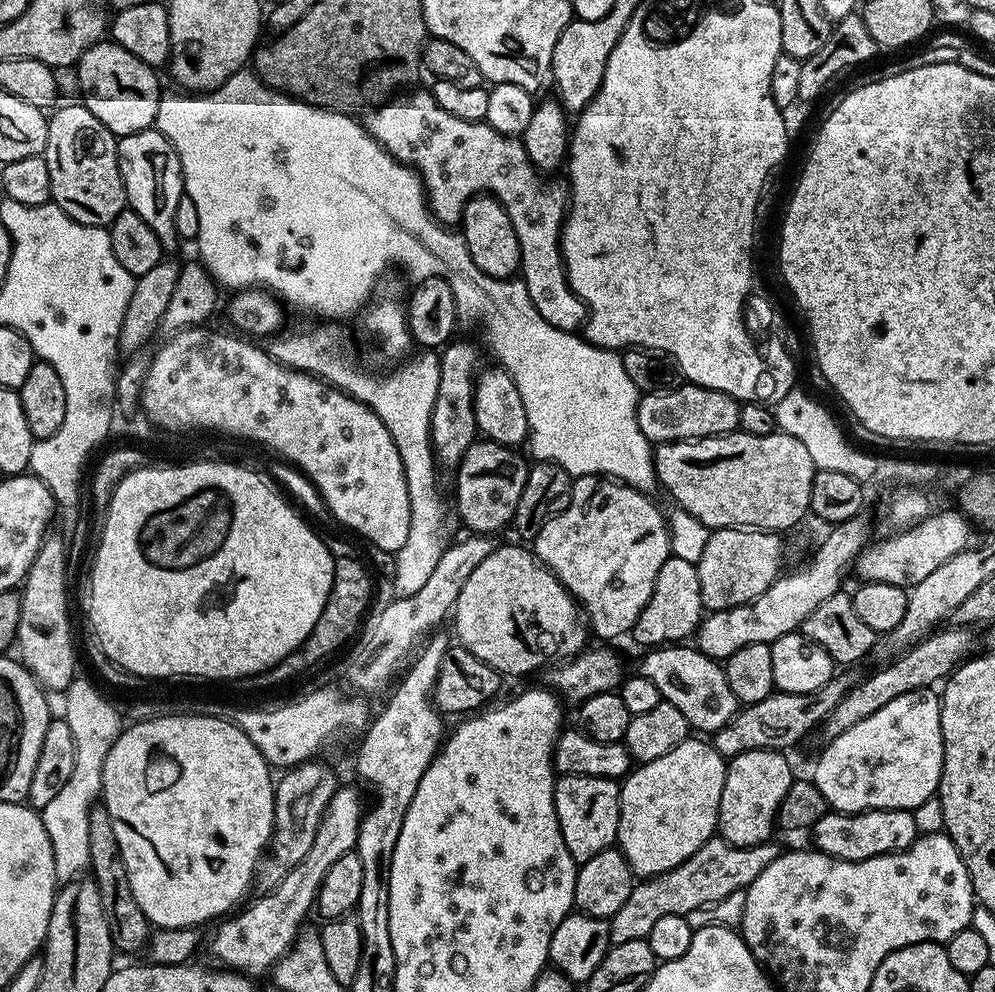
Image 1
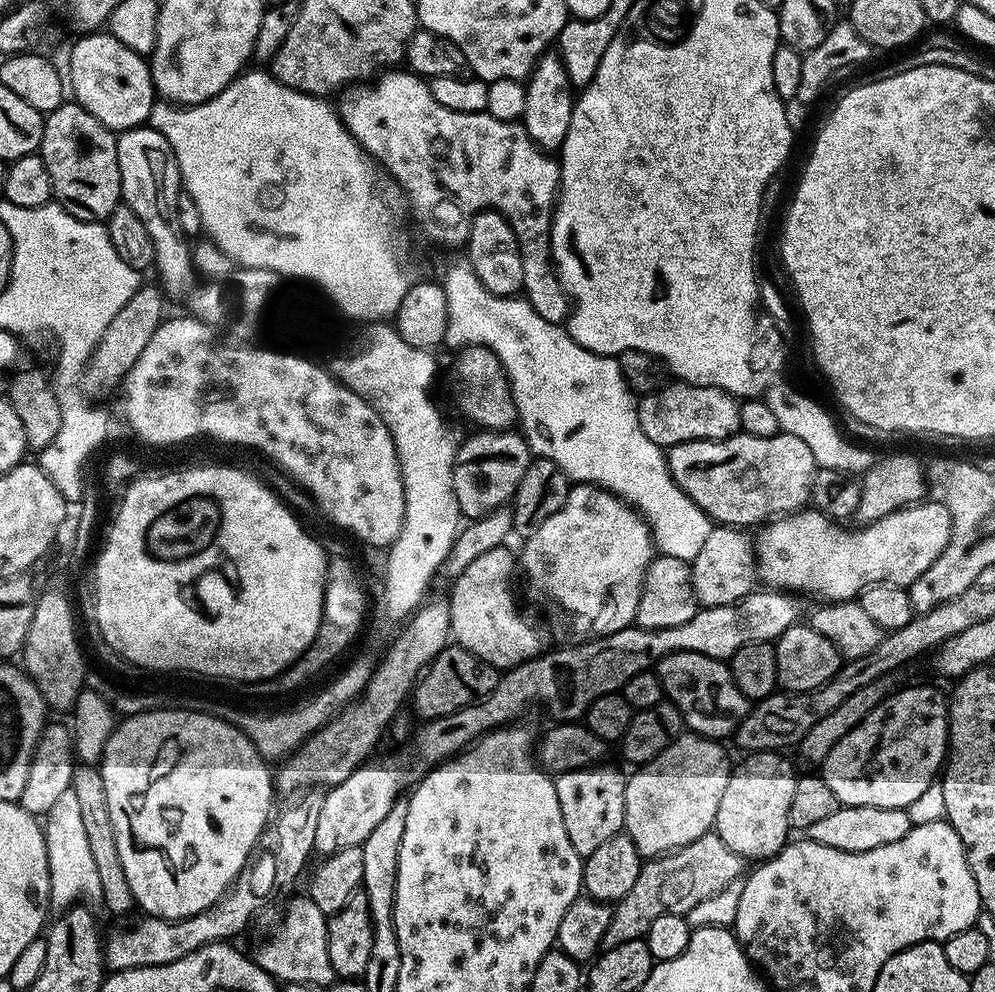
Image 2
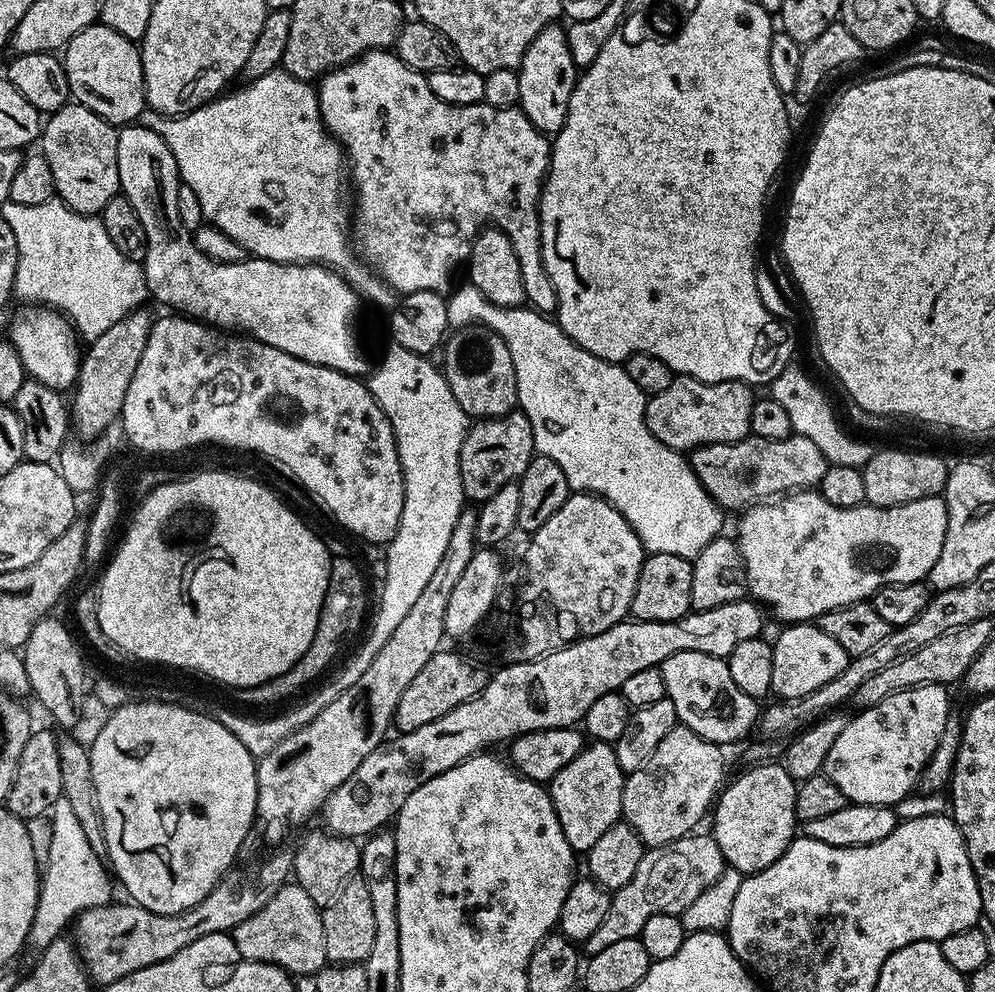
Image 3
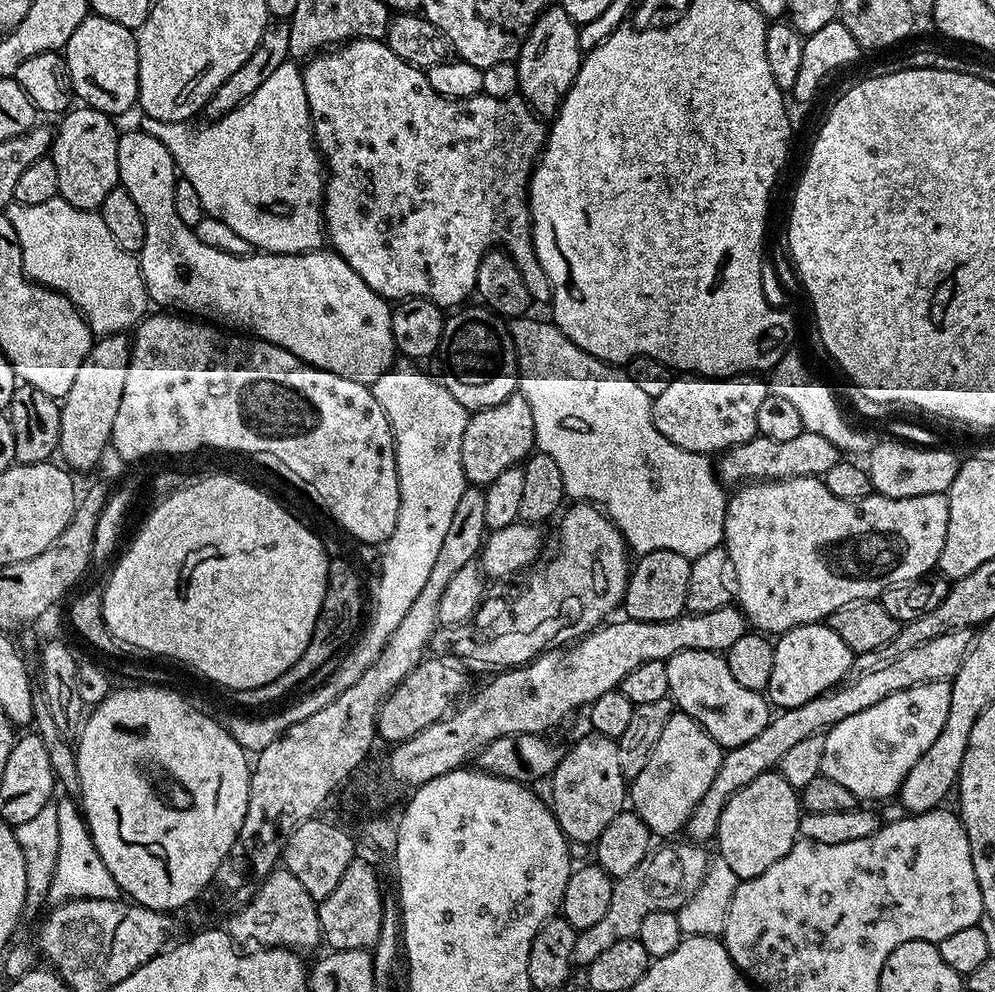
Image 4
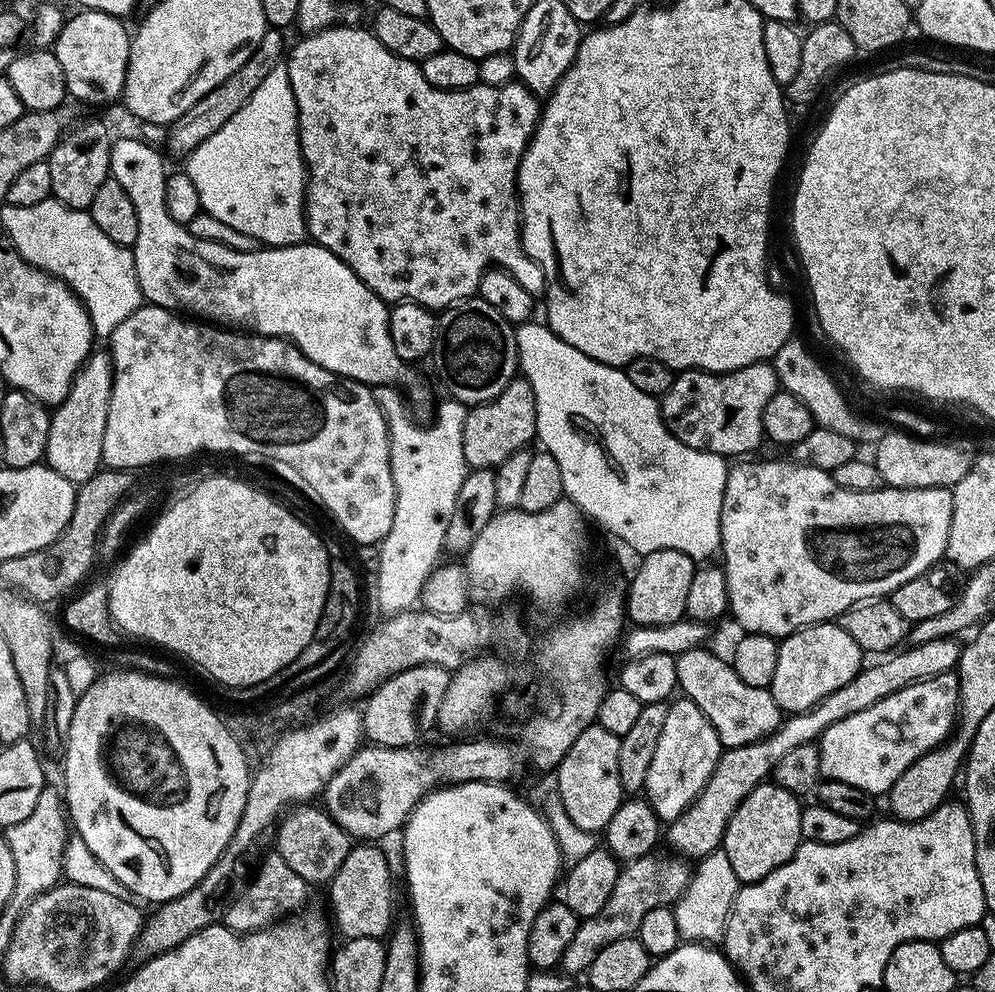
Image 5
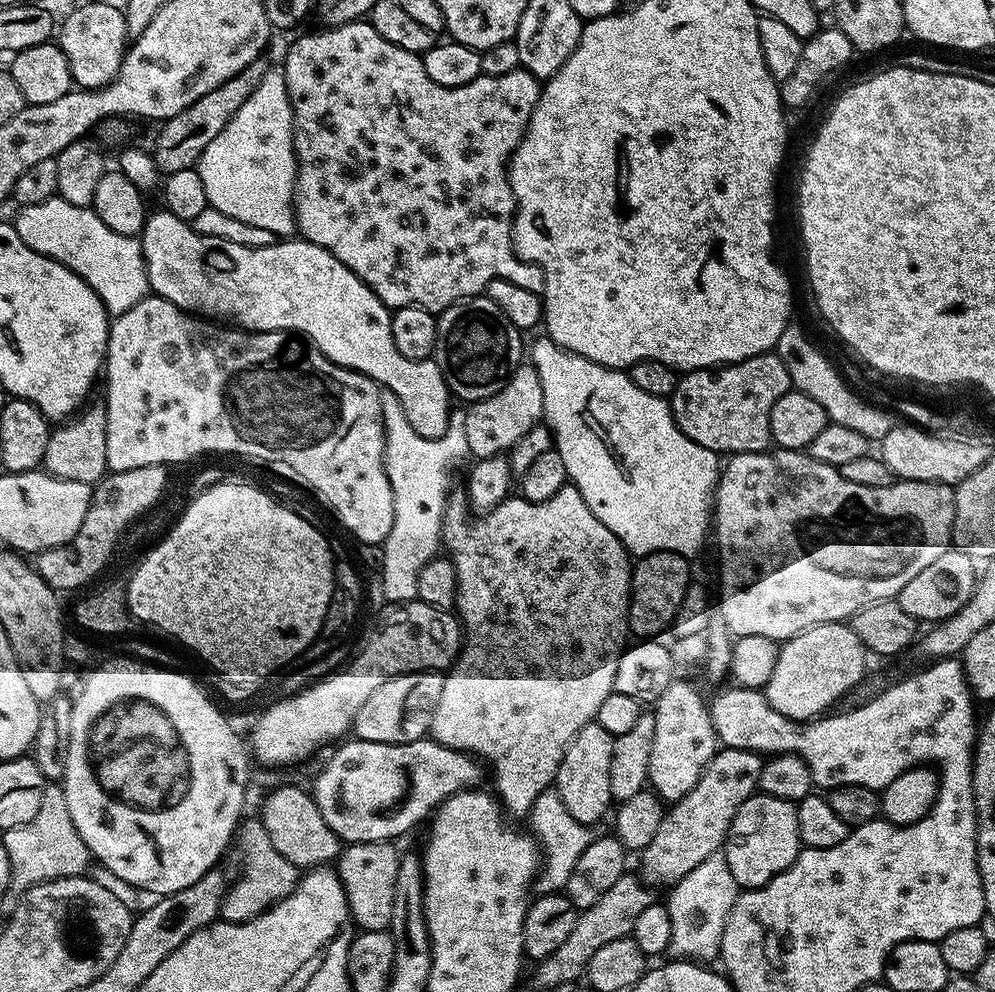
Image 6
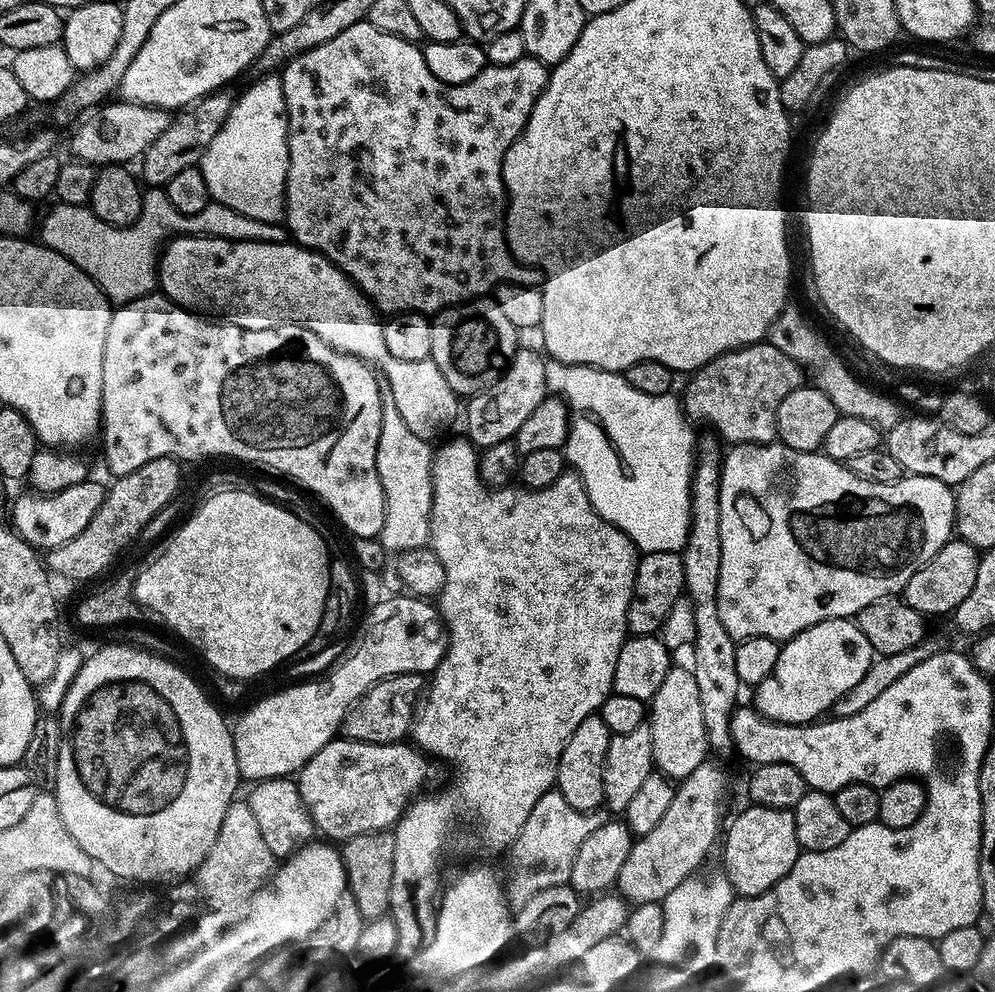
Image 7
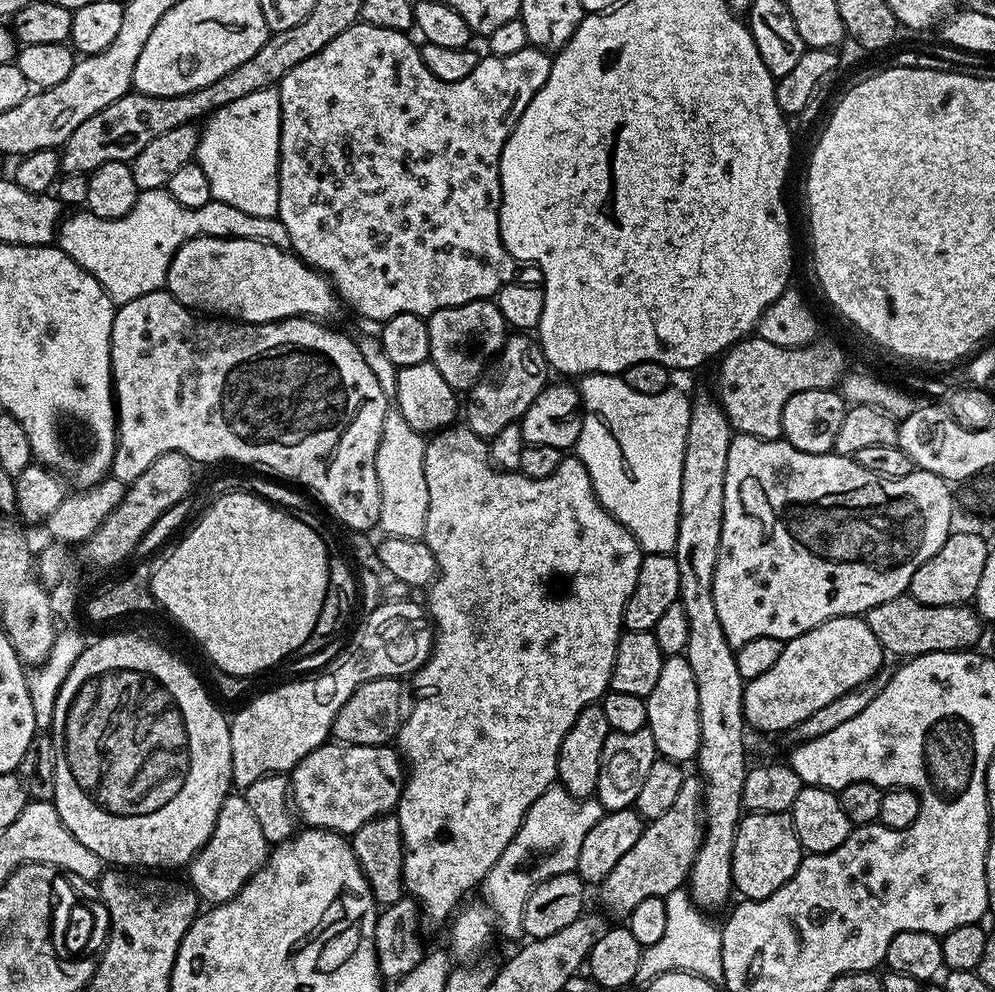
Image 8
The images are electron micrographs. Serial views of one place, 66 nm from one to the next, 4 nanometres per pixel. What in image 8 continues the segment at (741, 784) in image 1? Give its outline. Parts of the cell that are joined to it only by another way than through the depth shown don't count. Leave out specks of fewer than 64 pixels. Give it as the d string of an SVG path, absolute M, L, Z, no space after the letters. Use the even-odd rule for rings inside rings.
M750 812L741 815L732 851L732 882L735 891L741 892L744 900L761 900L774 894L774 890L781 888L792 877L794 870L798 870L801 859L800 839L789 813Z

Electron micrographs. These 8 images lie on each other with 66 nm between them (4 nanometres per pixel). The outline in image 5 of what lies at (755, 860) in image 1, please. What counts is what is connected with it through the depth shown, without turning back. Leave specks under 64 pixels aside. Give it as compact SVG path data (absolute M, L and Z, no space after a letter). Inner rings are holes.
M672 859L676 860L664 860L661 864L632 862L619 869L606 906L598 915L581 921L573 941L566 948L561 960L563 971L566 970L570 974L580 973L580 975L585 973L593 964L599 950L604 949L610 942L635 935L640 929L643 918L650 910L675 905L676 899L686 890L690 879L690 868L684 865L687 863L683 859Z

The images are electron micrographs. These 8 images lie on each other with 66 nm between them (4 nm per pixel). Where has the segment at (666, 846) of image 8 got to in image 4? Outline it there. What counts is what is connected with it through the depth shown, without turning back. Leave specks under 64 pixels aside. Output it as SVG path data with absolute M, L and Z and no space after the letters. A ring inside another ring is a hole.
M959 628L950 630L946 634L938 634L938 638L930 638L930 642L922 642L922 646L914 646L914 650L906 650L906 654L898 654L898 658L886 662L870 674L849 679L841 686L815 696L802 706L789 708L776 714L780 716L774 717L772 724L766 725L761 732L759 729L752 735L750 742L737 748L727 749L721 755L718 774L710 790L702 794L698 806L694 806L690 814L686 825L687 839L692 842L711 841L716 835L722 810L729 798L738 789L745 788L751 780L758 778L758 774L773 771L779 765L782 754L786 754L786 750L792 749L797 742L802 742L802 738L823 733L853 714L862 714L862 710L870 710L870 706L882 702L882 698L890 698L890 694L898 694L898 690L910 690L910 686L918 686L926 682L952 681L958 674L958 666L962 666L966 654L971 650L973 639L974 632L970 628Z

